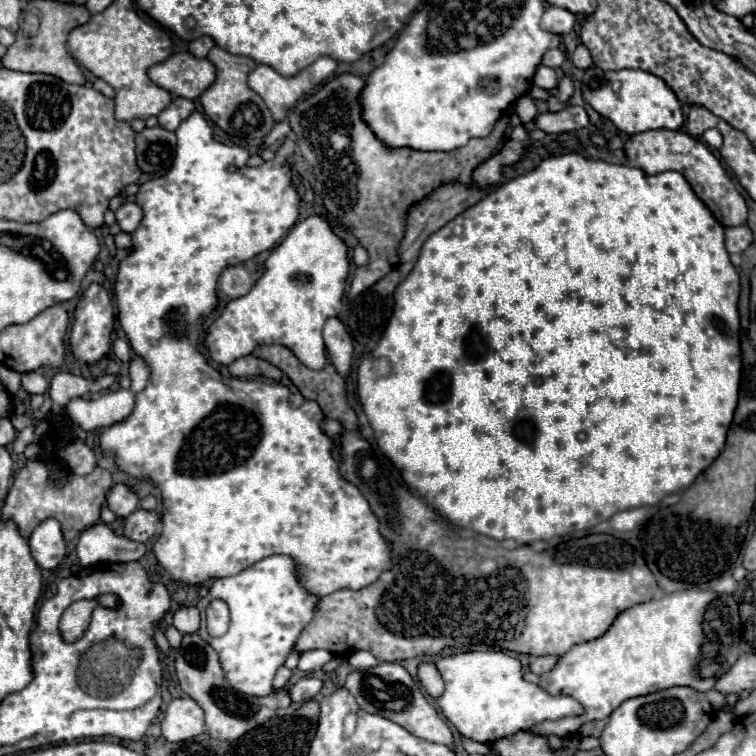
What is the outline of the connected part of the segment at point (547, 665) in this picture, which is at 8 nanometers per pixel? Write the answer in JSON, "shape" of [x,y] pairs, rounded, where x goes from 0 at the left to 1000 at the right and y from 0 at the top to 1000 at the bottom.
{"shape":[[[717,868],[717,870],[704,870],[701,873],[701,884],[706,892],[722,892],[728,889],[728,884],[733,884],[733,878],[738,876],[738,868]]]}

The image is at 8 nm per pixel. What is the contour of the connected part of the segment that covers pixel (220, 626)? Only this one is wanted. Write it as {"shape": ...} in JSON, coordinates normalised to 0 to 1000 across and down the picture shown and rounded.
{"shape":[[[286,794],[279,798],[278,804],[272,807],[272,820],[275,820],[275,836],[280,841],[294,841],[299,833],[302,833],[302,823],[304,823],[304,815],[302,815],[302,802],[294,794]]]}

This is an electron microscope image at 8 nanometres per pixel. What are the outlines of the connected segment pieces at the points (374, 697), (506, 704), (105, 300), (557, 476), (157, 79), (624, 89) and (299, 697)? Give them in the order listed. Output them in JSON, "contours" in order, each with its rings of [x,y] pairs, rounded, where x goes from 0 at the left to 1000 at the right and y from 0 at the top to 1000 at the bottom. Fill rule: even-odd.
{"contours":[[[[505,876],[497,884],[468,886],[458,897],[455,907],[466,915],[466,921],[471,923],[471,929],[476,931],[479,939],[484,939],[489,944],[508,947],[508,950],[529,958],[542,971],[548,971],[548,974],[553,974],[558,979],[587,984],[587,987],[595,987],[595,989],[601,987],[601,971],[598,971],[595,960],[585,952],[579,939],[561,923],[561,918],[556,915],[556,910],[545,899],[545,894],[529,878]]],[[[622,860],[585,868],[577,876],[590,905],[579,934],[593,955],[619,979],[653,984],[669,974],[696,968],[720,952],[770,944],[770,934],[754,921],[728,921],[714,907],[693,899],[690,878],[683,868],[653,860]]],[[[119,376],[119,381],[106,392],[101,402],[93,434],[93,463],[101,471],[101,476],[111,481],[130,481],[135,474],[140,474],[146,468],[148,437],[151,437],[151,407],[146,389],[132,376]]],[[[743,204],[717,212],[717,217],[698,230],[683,233],[667,243],[661,243],[653,254],[648,254],[643,262],[638,262],[632,270],[622,272],[616,280],[606,283],[601,291],[595,291],[595,302],[611,302],[616,312],[632,312],[632,323],[643,328],[638,339],[643,339],[643,360],[574,360],[574,310],[561,320],[556,331],[556,341],[537,368],[537,381],[532,381],[532,373],[526,376],[521,386],[522,405],[513,426],[513,434],[508,437],[503,447],[503,458],[492,466],[497,474],[500,468],[513,474],[519,479],[519,495],[513,500],[497,500],[492,492],[492,476],[481,474],[474,484],[474,524],[479,532],[479,540],[487,550],[487,558],[495,569],[495,579],[500,585],[500,593],[511,606],[519,608],[519,614],[532,627],[532,635],[550,648],[582,683],[593,685],[595,690],[627,701],[632,706],[648,709],[653,714],[683,714],[685,720],[704,720],[709,714],[728,714],[733,709],[746,709],[759,701],[775,701],[794,690],[807,688],[815,677],[841,672],[841,669],[860,669],[870,667],[881,653],[892,653],[907,643],[913,643],[942,611],[950,606],[950,601],[958,595],[960,574],[976,534],[976,513],[979,513],[979,492],[981,492],[981,463],[979,463],[979,418],[976,418],[976,394],[979,394],[979,365],[974,354],[968,352],[963,333],[958,328],[958,299],[944,291],[942,280],[931,272],[931,267],[918,257],[913,243],[899,228],[873,228],[873,230],[854,230],[852,225],[841,220],[828,217],[807,217],[799,212],[778,212],[767,204]]],[[[235,69],[222,79],[204,85],[196,93],[196,101],[204,111],[220,116],[225,124],[257,132],[286,106],[286,90],[275,77]]],[[[780,87],[770,101],[770,127],[791,151],[807,156],[812,167],[828,177],[854,172],[897,172],[905,164],[902,138],[892,122],[876,103],[852,93],[799,95],[791,87]],[[810,108],[820,108],[820,119],[810,119]]],[[[402,894],[384,910],[384,921],[389,929],[405,929],[405,926],[413,926],[426,913],[426,907],[429,907],[426,899],[415,894]]]]}

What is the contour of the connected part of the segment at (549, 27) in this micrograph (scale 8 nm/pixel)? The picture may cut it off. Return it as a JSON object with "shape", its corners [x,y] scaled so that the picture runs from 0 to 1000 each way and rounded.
{"shape":[[[722,8],[720,21],[717,21],[717,37],[722,42],[733,42],[733,45],[751,45],[759,37],[762,21],[749,13],[749,11],[738,11],[738,8]]]}

